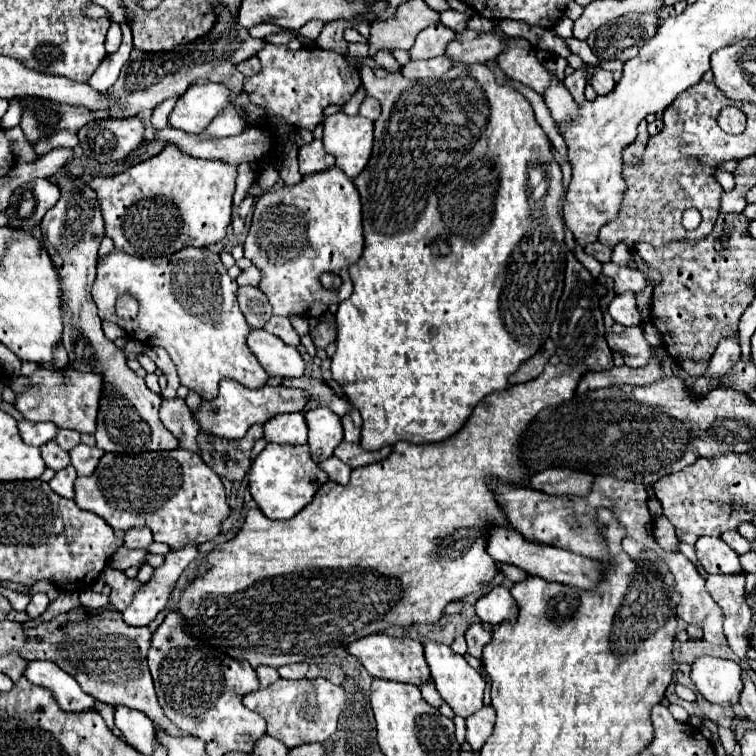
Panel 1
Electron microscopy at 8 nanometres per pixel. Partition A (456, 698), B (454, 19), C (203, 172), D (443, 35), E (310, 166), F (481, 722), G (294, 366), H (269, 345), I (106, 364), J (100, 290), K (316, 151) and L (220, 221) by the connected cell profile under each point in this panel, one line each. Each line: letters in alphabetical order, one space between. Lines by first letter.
A
B
C L
D
E K
F
G H
I
J

